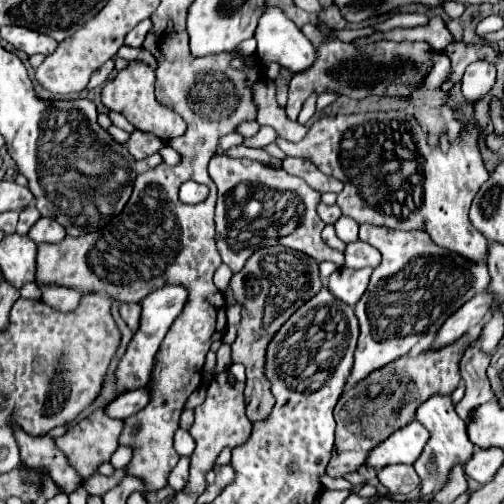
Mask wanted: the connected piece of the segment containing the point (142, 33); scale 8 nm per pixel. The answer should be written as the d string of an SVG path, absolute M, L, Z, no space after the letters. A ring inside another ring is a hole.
M145 20L145 22L137 24L137 26L127 34L127 38L125 38L125 46L141 48L141 44L143 44L143 40L145 40L149 28L151 28L151 20Z

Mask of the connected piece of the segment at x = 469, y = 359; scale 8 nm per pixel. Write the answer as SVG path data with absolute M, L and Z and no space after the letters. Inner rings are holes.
M469 346L469 350L465 350L465 356L461 360L461 376L467 386L467 392L465 392L465 398L457 406L457 414L465 422L469 422L473 410L479 404L485 404L495 398L489 384L489 376L487 376L489 360L491 360L491 354L483 352L477 346Z

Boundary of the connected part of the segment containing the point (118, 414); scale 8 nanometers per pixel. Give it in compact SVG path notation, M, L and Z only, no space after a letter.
M143 388L131 390L131 392L125 392L125 394L121 394L119 398L115 398L115 400L105 408L105 414L111 416L111 418L123 420L123 418L135 414L137 410L141 410L141 406L145 406L145 402L149 402L149 394L145 394Z

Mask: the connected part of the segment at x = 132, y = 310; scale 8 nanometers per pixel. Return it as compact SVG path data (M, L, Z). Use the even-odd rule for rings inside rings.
M121 304L121 316L127 322L127 326L137 332L139 318L141 318L141 304Z

